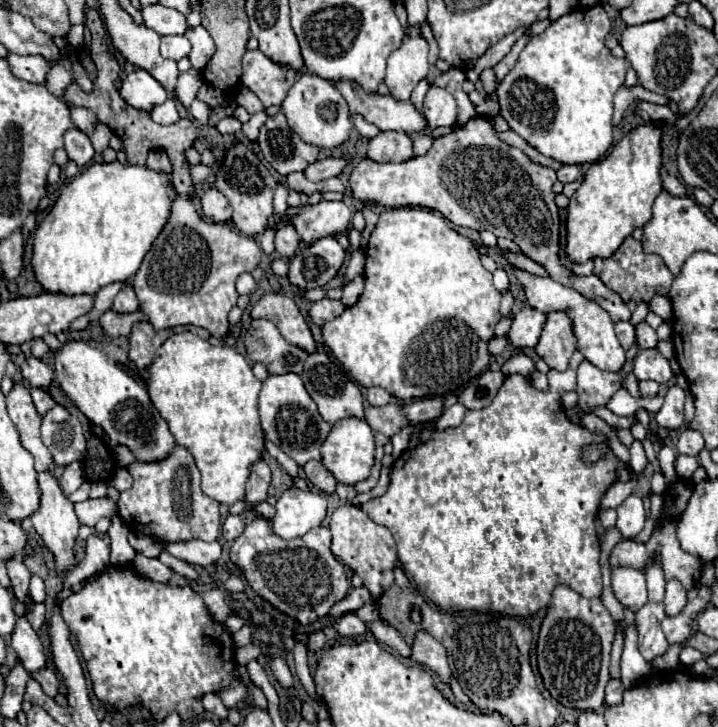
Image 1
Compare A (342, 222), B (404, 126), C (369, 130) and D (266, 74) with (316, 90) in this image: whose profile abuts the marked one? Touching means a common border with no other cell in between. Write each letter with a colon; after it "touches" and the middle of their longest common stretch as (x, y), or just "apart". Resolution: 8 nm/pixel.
A: apart
B: touches (342, 96)
C: touches (352, 122)
D: touches (290, 88)

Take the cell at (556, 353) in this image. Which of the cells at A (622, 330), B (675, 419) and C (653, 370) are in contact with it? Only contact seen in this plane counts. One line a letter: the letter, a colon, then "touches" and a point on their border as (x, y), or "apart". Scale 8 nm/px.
A: apart
B: apart
C: apart

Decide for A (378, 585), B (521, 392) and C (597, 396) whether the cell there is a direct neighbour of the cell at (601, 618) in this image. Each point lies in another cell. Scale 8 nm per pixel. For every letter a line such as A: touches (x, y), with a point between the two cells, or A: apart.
A: apart
B: touches (572, 590)
C: apart

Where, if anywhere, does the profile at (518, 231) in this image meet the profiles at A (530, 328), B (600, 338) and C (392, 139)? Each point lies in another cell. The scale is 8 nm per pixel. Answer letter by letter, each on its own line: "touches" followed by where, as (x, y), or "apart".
A: apart
B: touches (583, 295)
C: touches (388, 162)

